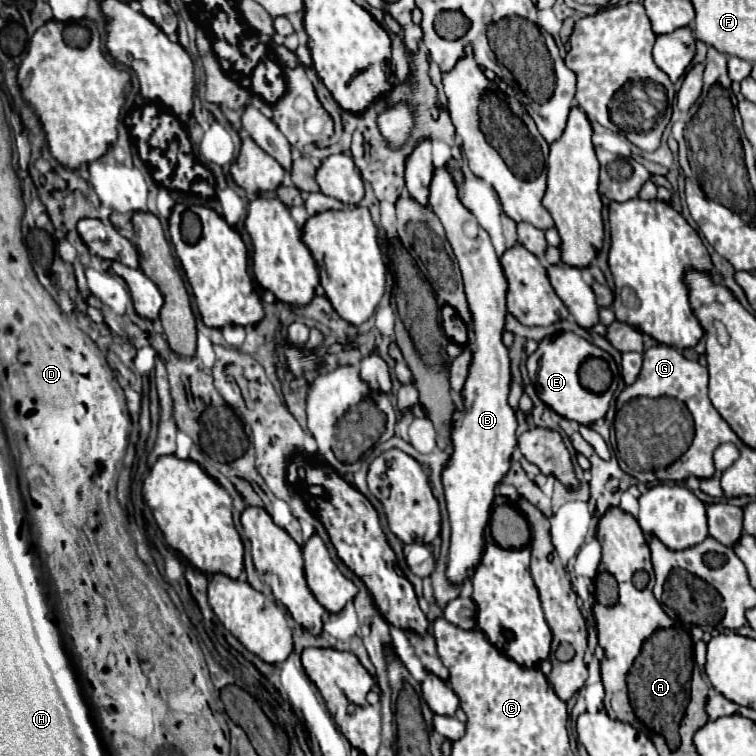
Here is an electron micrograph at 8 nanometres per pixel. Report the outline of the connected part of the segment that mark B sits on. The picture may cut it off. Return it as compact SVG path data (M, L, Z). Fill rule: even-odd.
M438 168L430 186L430 206L444 224L446 238L458 260L468 310L472 312L474 350L468 378L462 388L462 408L452 416L452 454L442 470L442 486L450 516L450 548L446 578L450 584L462 584L468 570L476 568L484 554L484 528L490 520L494 490L510 470L510 458L516 448L516 412L508 404L510 394L510 356L502 342L506 316L506 276L494 252L490 236L480 228L474 214L458 200L456 186L446 168ZM480 228L480 230L478 230Z

